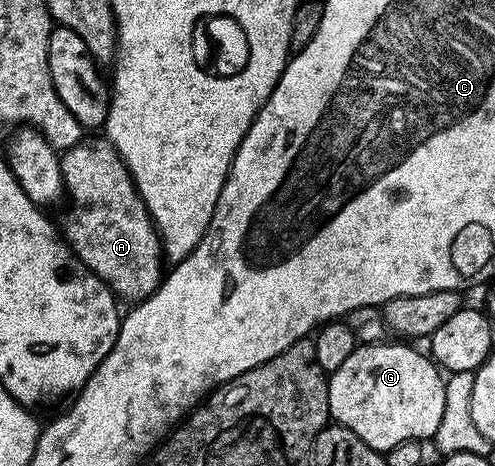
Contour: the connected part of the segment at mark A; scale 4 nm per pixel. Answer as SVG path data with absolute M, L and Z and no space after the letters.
M83 139L71 149L65 150L60 160L64 193L68 201L70 197L70 210L66 213L66 229L64 225L64 236L70 250L105 283L111 293L119 298L127 297L130 303L137 303L143 301L145 297L152 296L161 285L164 276L162 240L154 220L140 199L130 172L122 162L122 157L105 139L99 141Z

